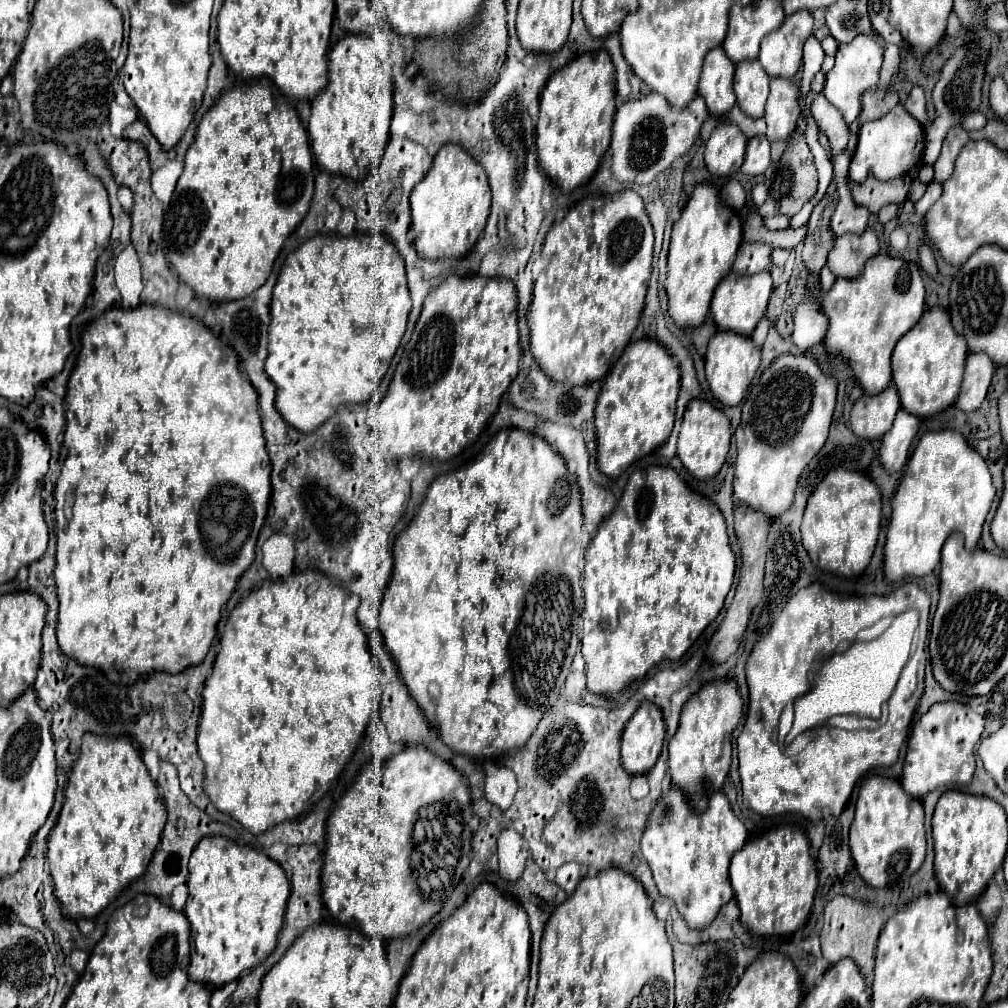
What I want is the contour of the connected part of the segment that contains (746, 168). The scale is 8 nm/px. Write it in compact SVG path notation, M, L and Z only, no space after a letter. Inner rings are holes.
M766 136L752 138L748 142L742 172L750 174L750 176L758 176L768 168L768 164L770 164L770 142L768 142L768 138Z

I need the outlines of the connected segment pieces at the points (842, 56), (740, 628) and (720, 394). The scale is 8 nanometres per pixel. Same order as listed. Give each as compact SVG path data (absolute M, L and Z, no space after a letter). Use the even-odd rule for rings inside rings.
M858 34L852 42L840 44L836 52L836 64L834 68L826 74L826 86L824 86L824 96L828 102L832 102L844 116L846 124L852 124L862 106L860 98L864 92L876 92L878 90L878 72L882 66L882 54L884 54L884 42L880 40L878 34Z
M738 506L734 510L734 530L742 548L742 570L740 570L740 580L738 580L738 588L734 594L734 600L724 616L724 622L720 624L720 628L716 630L716 634L712 636L712 640L708 642L706 648L706 658L708 660L718 660L718 664L726 662L742 644L742 636L744 630L748 626L750 614L756 608L756 604L760 604L762 596L764 596L764 560L766 560L766 538L770 532L770 518L764 516L764 512L756 512L750 506Z
M718 330L706 350L706 380L716 400L726 406L736 406L742 398L746 388L750 386L756 370L760 366L760 348L752 342L752 338L742 334L732 334L730 330Z

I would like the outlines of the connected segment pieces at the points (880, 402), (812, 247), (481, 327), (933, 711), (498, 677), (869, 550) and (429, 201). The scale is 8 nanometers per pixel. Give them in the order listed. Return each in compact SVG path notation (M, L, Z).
M888 386L884 392L874 396L864 394L852 406L850 428L860 438L878 440L890 430L898 410L900 410L900 398L894 386Z
M826 196L814 206L806 222L806 238L802 246L802 262L808 272L820 272L826 266L828 252L834 246L834 234L830 232L830 216L834 210L834 198Z
M450 276L444 280L436 290L428 294L424 300L424 310L414 326L410 342L404 346L404 354L396 366L396 374L378 406L378 424L380 424L380 436L382 436L382 452L388 460L400 460L404 456L420 456L420 458L432 458L432 460L450 460L458 452L462 452L470 442L476 440L476 436L482 432L486 426L486 420L496 412L502 394L508 390L510 382L518 374L518 362L522 356L520 348L520 332L518 332L518 298L516 298L516 288L508 278L482 278L482 276Z
M936 702L912 728L904 760L902 788L912 798L922 798L944 784L968 784L972 780L976 758L974 746L980 742L984 718L960 702Z
M508 428L506 432L506 438L494 448L492 444L486 444L484 450L476 456L476 460L438 476L430 484L416 516L412 518L408 528L402 530L394 540L394 570L380 606L380 632L398 666L404 684L408 686L408 692L418 702L430 726L438 728L444 744L460 754L468 754L474 758L508 754L510 750L522 748L526 744L526 740L542 720L544 712L552 706L564 686L572 658L578 648L578 626L584 608L578 568L580 558L584 556L580 486L576 478L568 474L564 460L540 436L518 428Z
M832 470L810 494L801 523L802 544L818 568L838 576L860 576L874 554L882 522L882 494L868 474Z
M446 142L432 168L410 194L414 246L422 258L464 256L480 238L490 214L490 186L484 168L460 146Z

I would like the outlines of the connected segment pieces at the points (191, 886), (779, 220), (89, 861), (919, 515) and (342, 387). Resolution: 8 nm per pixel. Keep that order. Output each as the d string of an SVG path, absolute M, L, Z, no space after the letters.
M208 836L200 840L200 846L192 852L188 862L188 900L184 914L190 922L190 980L202 982L210 988L220 988L230 980L238 980L244 970L260 964L276 946L276 936L284 922L286 900L290 894L290 882L282 866L260 850L238 846L224 836Z
M772 216L772 218L766 218L764 222L766 222L766 226L770 230L786 230L790 226L790 218L788 216Z
M84 734L80 756L72 766L66 790L64 806L58 822L48 838L48 862L50 874L56 886L56 898L62 904L62 912L68 918L94 918L118 892L134 878L144 874L156 844L160 842L162 828L166 824L166 810L160 800L156 782L148 776L148 768L142 762L140 752L134 748L128 736L98 736Z
M954 430L924 434L908 460L892 498L892 518L884 546L886 580L930 574L938 566L942 544L952 530L962 532L968 550L974 550L994 494L996 490L984 458L968 446L962 434Z
M314 234L284 262L270 302L270 336L266 374L278 388L276 406L296 430L314 430L344 402L364 402L374 396L380 378L404 336L410 312L404 260L392 240L372 234Z

